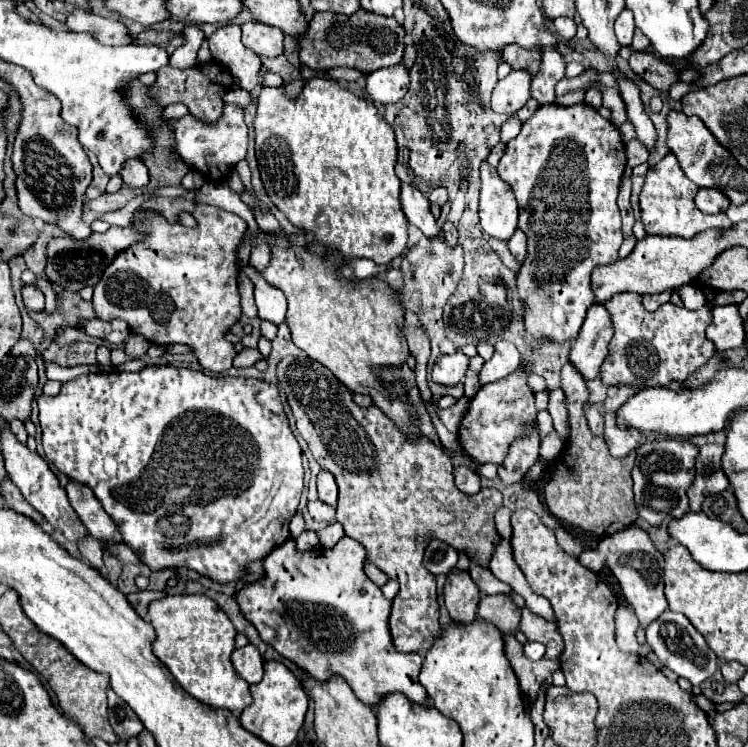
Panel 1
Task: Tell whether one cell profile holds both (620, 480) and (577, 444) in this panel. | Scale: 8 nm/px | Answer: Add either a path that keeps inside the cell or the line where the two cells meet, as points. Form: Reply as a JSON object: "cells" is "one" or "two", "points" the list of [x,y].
{"cells":"one","points":[[595,464]]}

